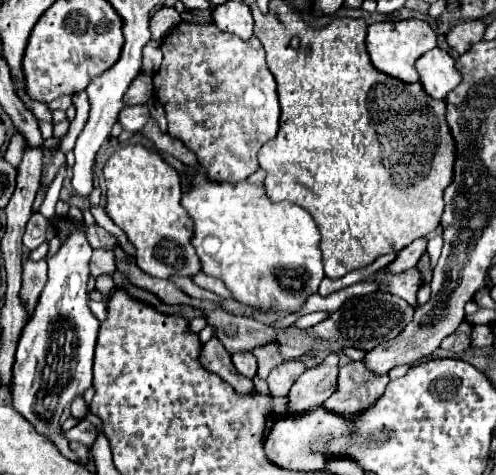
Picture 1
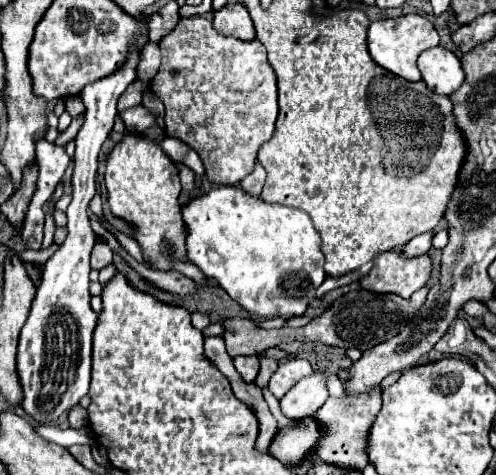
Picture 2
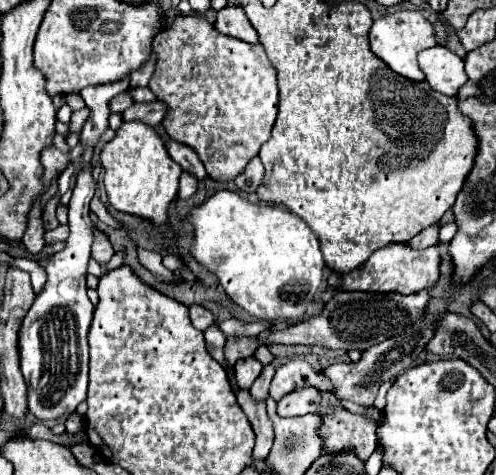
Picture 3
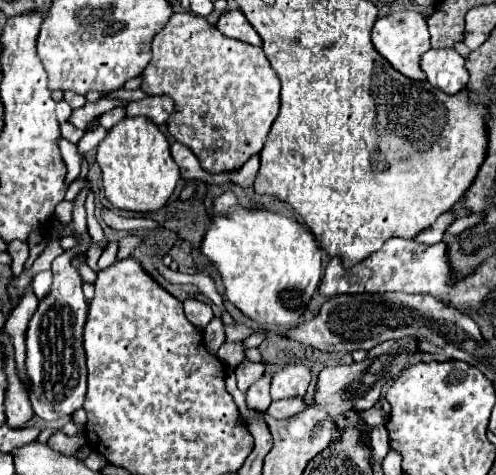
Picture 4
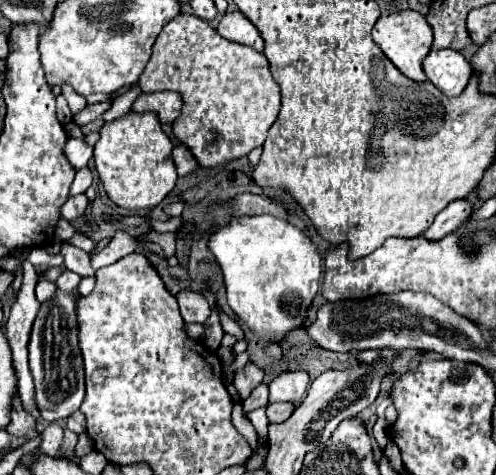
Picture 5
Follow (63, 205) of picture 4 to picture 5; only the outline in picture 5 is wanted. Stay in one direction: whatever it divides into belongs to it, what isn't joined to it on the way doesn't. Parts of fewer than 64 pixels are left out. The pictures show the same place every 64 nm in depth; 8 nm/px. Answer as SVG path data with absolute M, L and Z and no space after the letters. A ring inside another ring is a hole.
M85 194L71 196L62 206L60 213L62 218L68 221L73 221L79 216L83 215L89 203Z

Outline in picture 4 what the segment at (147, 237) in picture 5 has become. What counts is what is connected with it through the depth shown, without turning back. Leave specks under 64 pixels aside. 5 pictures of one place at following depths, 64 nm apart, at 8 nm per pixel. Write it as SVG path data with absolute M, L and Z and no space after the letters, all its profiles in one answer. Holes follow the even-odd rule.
M125 236L119 240L118 260L122 260L131 255L137 246L143 241L138 236Z

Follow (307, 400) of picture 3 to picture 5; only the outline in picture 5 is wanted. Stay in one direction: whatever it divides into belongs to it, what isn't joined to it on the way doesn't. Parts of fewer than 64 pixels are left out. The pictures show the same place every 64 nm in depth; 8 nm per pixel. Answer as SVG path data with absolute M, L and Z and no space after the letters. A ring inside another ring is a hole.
M268 404L268 420L270 424L280 424L290 418L294 412L294 404Z

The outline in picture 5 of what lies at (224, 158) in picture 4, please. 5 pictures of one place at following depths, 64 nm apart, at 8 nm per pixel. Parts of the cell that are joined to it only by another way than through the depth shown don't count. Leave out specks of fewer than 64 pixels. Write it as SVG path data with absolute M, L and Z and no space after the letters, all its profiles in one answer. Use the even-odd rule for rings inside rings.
M178 14L162 28L152 46L152 58L146 64L138 84L142 92L174 90L182 96L184 112L176 124L172 124L174 136L190 148L200 166L222 166L234 158L246 156L252 148L262 146L268 128L276 122L280 112L280 88L272 80L266 56L248 46L222 38L206 20L200 20L194 14Z

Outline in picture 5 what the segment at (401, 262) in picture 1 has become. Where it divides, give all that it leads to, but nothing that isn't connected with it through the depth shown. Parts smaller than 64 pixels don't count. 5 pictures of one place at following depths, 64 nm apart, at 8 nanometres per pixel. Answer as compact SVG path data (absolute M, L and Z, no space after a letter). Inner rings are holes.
M466 198L454 200L452 204L448 204L448 208L444 208L436 216L432 228L428 228L428 232L424 232L424 236L428 240L440 240L446 234L454 232L456 228L460 228L472 216L472 212L474 212L474 206L470 200L466 200Z

